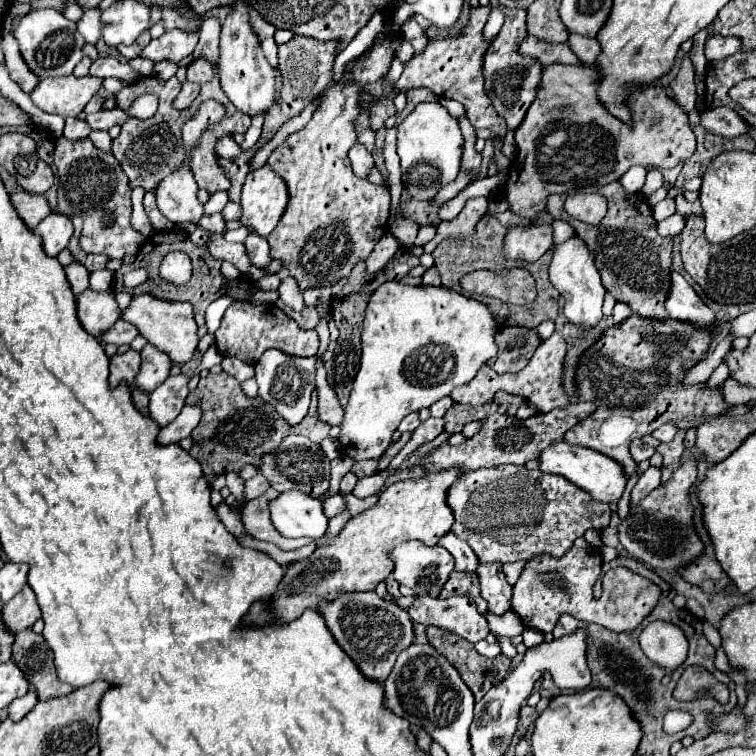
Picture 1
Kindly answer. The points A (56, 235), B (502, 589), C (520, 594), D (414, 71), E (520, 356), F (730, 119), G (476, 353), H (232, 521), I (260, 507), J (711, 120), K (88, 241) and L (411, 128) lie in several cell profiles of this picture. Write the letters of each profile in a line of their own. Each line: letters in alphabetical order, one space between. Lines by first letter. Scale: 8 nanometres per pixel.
A
B
C
D
E
F J
G
H
I
K
L

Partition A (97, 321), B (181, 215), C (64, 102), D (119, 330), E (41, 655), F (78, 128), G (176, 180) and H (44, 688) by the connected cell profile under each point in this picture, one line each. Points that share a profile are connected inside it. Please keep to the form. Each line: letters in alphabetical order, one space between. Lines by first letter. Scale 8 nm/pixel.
A
B G
C
D
E H
F

